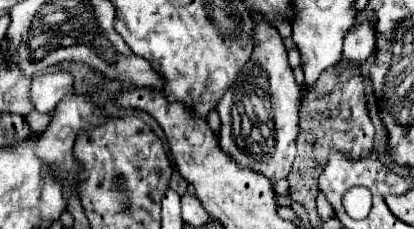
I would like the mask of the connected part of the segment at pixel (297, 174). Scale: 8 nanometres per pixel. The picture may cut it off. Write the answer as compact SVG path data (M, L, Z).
M326 69L320 73L312 87L306 87L306 95L300 99L300 133L296 137L298 155L288 175L290 197L296 203L316 203L320 193L318 177L324 169L328 149L348 151L350 159L362 159L372 151L374 125L366 111L366 95L360 77L360 69Z

